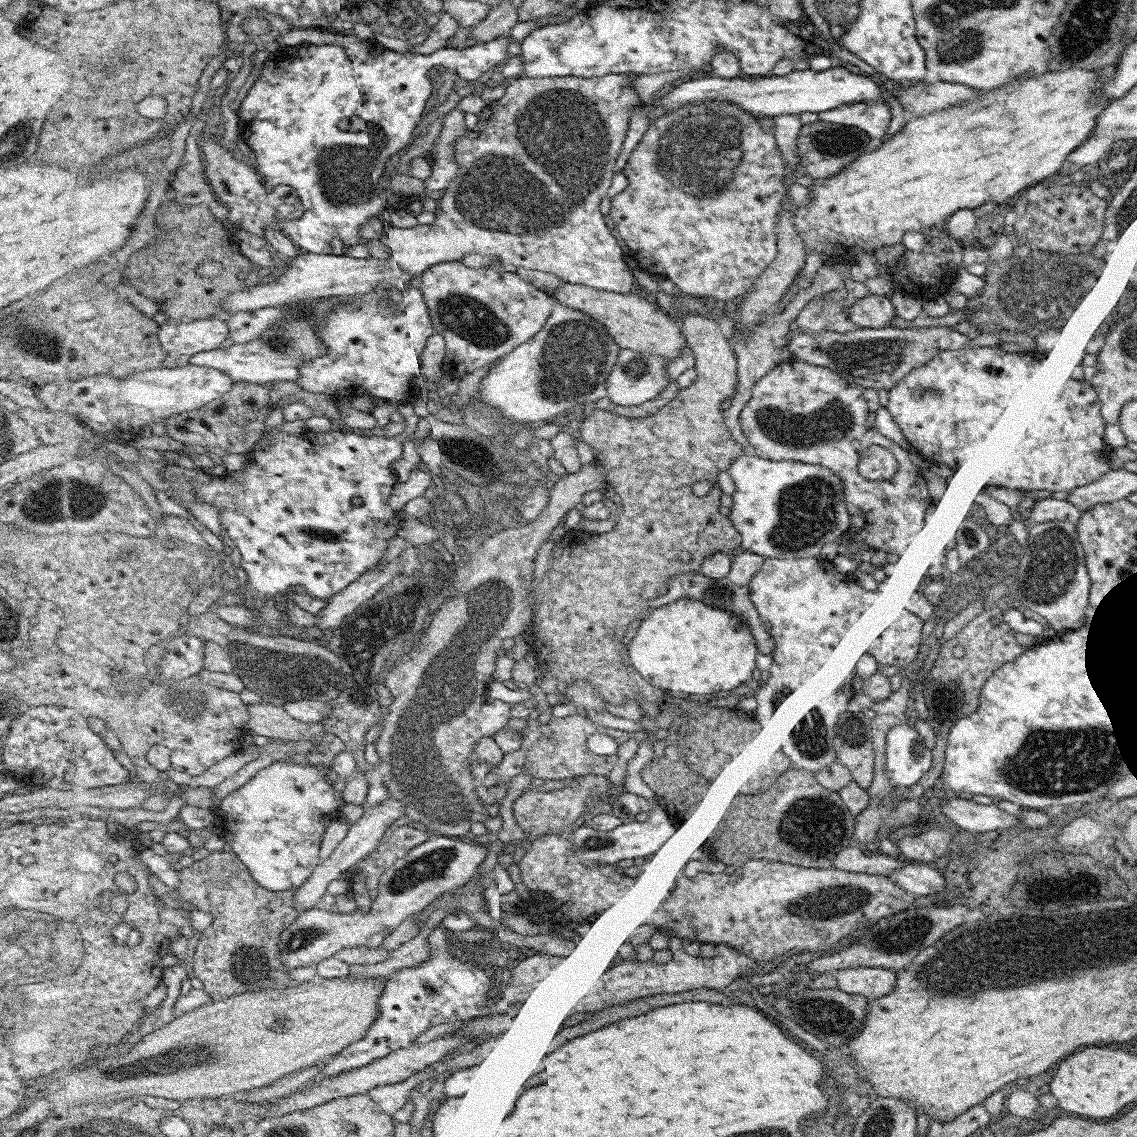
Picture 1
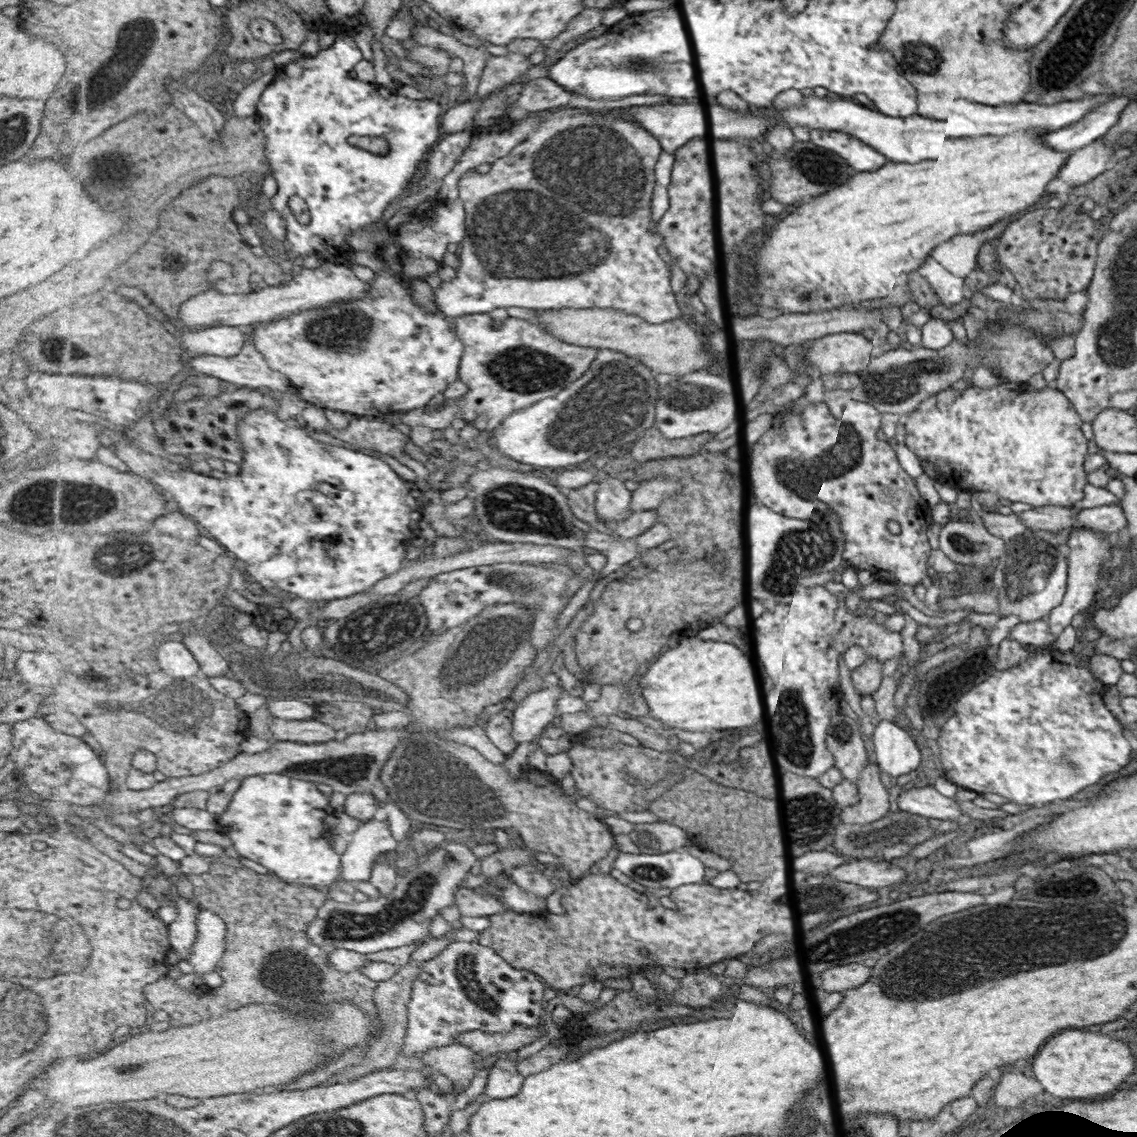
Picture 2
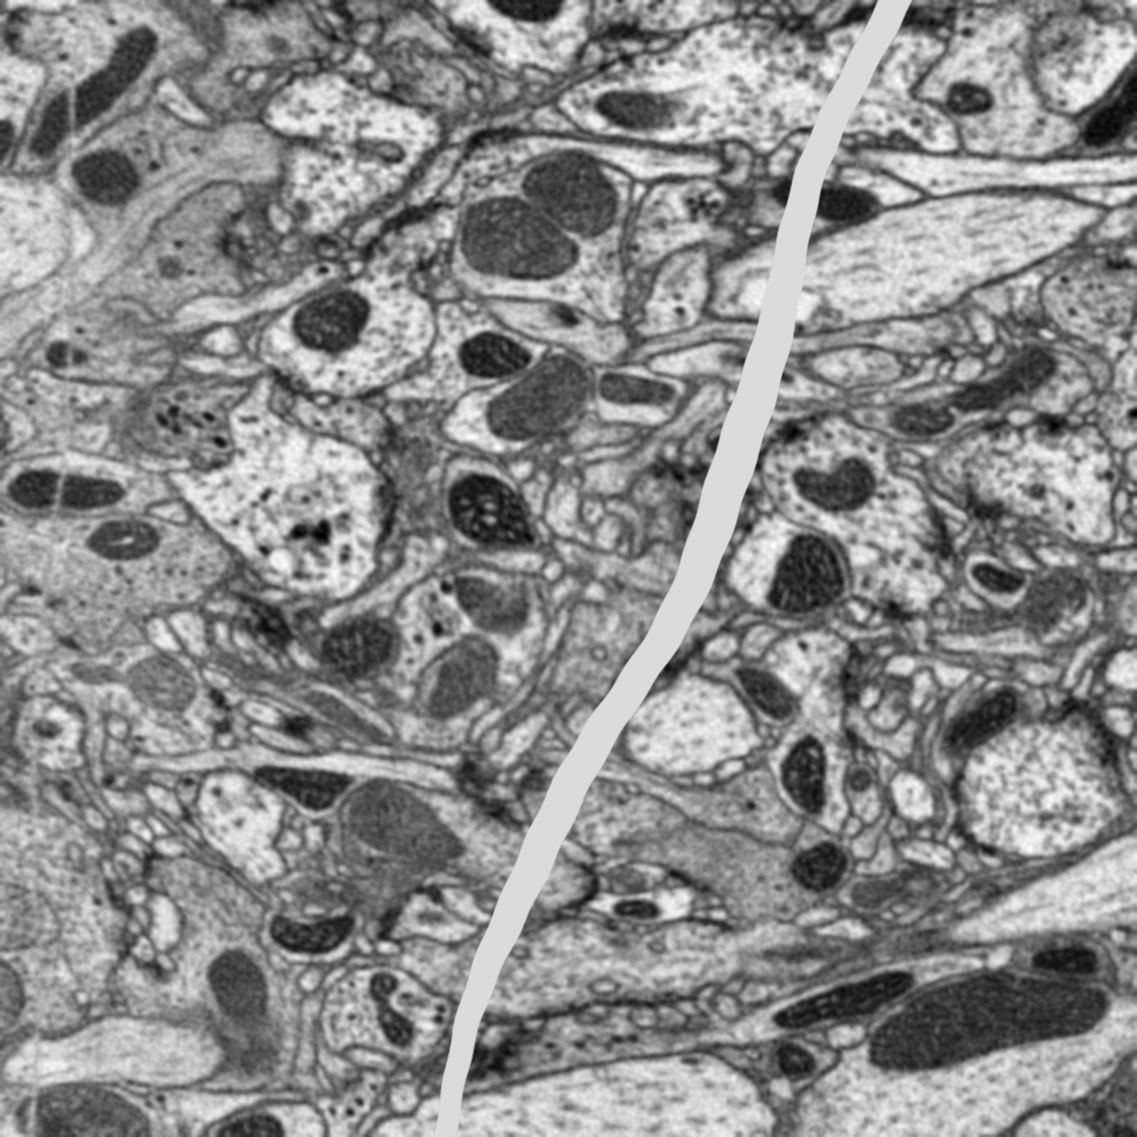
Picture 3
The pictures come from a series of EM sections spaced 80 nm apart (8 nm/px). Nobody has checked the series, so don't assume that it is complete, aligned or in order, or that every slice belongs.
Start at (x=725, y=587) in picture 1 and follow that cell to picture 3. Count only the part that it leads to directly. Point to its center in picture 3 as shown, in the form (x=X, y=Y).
(x=768, y=701)

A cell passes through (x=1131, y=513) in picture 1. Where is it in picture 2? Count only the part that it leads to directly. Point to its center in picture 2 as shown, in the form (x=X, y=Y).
(x=1089, y=550)

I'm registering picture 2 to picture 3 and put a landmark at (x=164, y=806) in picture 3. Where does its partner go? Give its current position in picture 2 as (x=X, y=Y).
(x=199, y=825)

